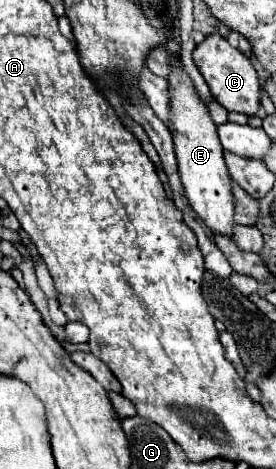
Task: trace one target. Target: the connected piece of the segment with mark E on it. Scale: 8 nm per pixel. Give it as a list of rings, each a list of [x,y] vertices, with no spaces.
[[[171,71],[171,133],[175,143],[175,155],[179,163],[179,177],[185,187],[185,195],[193,211],[201,221],[219,235],[233,237],[235,201],[231,191],[231,177],[223,161],[223,147],[217,139],[217,125],[211,121],[207,107],[195,93],[195,87],[185,71]]]

